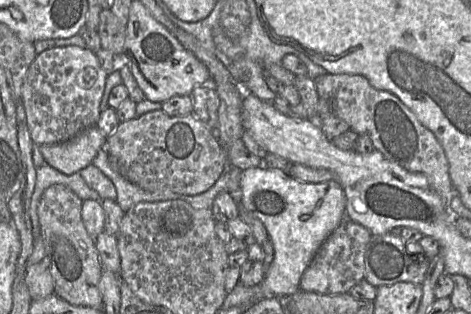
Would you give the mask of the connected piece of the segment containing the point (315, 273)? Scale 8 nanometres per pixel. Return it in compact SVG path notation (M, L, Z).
M351 220L343 221L316 252L300 278L299 289L322 295L348 293L353 286L365 279L365 252L371 235L366 227Z

